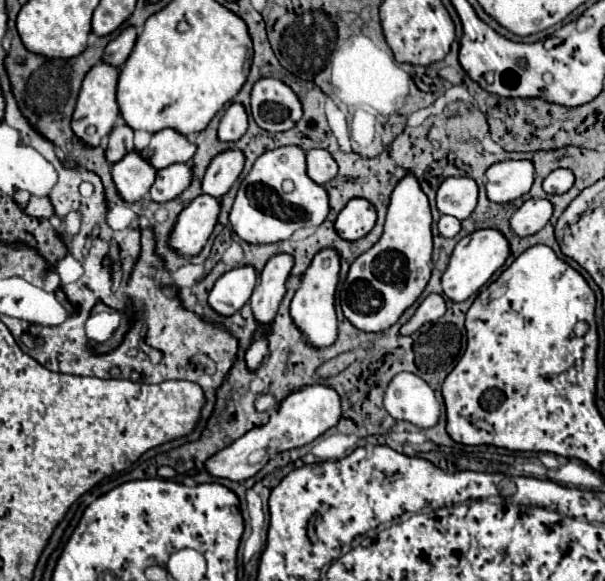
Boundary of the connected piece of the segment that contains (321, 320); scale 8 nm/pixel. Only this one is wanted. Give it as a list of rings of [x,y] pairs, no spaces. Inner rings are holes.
[[[320,249],[306,273],[302,275],[302,283],[290,303],[290,315],[296,327],[306,335],[306,339],[316,347],[328,347],[336,341],[336,309],[334,309],[334,293],[338,285],[340,273],[340,257],[336,249]]]

